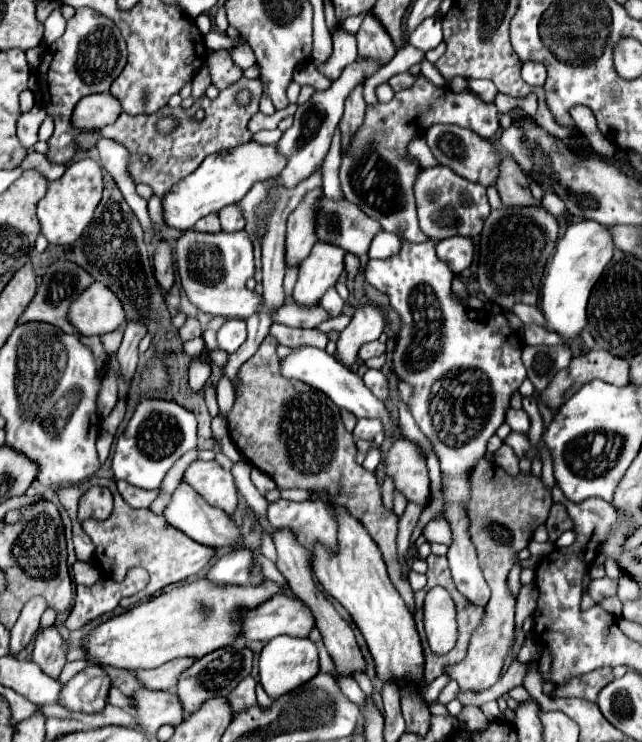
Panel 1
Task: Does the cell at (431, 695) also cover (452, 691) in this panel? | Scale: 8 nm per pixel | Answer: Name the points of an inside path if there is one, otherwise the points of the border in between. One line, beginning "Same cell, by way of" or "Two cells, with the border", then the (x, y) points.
Two cells, with the border (438, 700), (440, 693), (444, 690), (444, 687), (452, 679)

